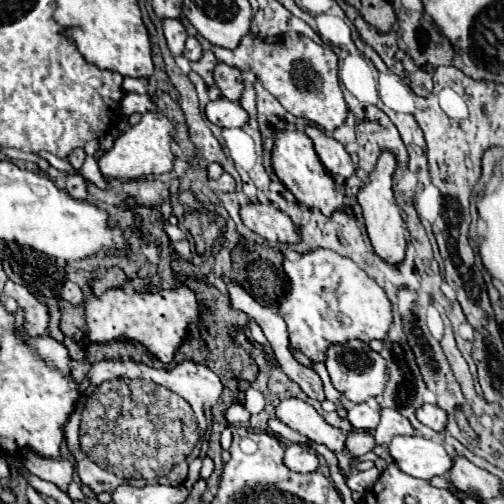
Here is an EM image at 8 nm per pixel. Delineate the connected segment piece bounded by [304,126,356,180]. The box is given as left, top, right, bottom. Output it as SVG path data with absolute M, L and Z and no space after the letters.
M306 126L306 136L314 142L314 150L322 162L322 166L336 178L336 180L348 180L354 172L356 166L350 158L350 154L344 150L344 146L326 136L322 130L318 130L316 126Z

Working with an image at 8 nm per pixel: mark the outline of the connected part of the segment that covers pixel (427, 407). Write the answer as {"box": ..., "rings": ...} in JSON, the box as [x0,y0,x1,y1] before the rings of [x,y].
{"box":[416,404,446,432],"rings":[[[422,404],[422,406],[416,410],[416,418],[418,418],[424,426],[428,426],[428,428],[432,428],[432,430],[436,430],[436,432],[442,432],[444,426],[446,426],[446,412],[440,410],[438,406],[432,406],[432,404]]]}

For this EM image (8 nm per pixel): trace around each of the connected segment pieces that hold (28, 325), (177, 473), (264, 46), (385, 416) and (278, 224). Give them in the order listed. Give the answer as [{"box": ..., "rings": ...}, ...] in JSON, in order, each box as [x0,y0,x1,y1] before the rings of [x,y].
[{"box":[4,282,48,336],"rings":[[[8,282],[8,286],[4,288],[6,296],[12,296],[18,306],[24,310],[24,332],[26,336],[44,336],[46,334],[46,326],[48,326],[48,308],[44,304],[40,304],[24,286],[12,284]]]},{"box":[156,462,188,486],"rings":[[[188,462],[178,464],[176,468],[172,468],[172,472],[168,472],[168,476],[160,476],[156,478],[156,484],[168,484],[168,486],[180,486],[184,484],[188,474]]]},{"box":[214,32,348,132],"rings":[[[288,32],[276,38],[256,38],[244,36],[234,50],[216,46],[214,54],[220,62],[234,68],[250,68],[262,86],[278,98],[278,102],[294,116],[300,116],[326,132],[336,130],[344,124],[348,116],[348,106],[344,102],[340,84],[338,84],[338,58],[330,46],[316,44],[314,40]]]},{"box":[374,408,414,444],"rings":[[[382,408],[380,410],[380,424],[374,432],[374,438],[378,444],[388,444],[388,440],[392,440],[392,436],[398,434],[414,434],[408,418],[404,418],[400,412],[392,410],[392,408]]]},{"box":[240,204,300,242],"rings":[[[242,204],[240,216],[244,226],[248,226],[252,232],[262,236],[268,242],[296,242],[300,240],[296,236],[292,220],[278,208],[270,204]]]}]

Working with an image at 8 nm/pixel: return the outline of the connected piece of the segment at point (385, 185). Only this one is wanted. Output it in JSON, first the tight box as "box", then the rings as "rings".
{"box":[358,152,406,266],"rings":[[[382,152],[370,182],[358,192],[358,204],[362,206],[362,214],[364,214],[364,222],[366,222],[366,230],[372,242],[374,252],[388,264],[398,266],[404,260],[404,252],[406,252],[406,240],[404,234],[406,230],[402,228],[402,212],[394,202],[394,194],[392,194],[392,172],[396,168],[396,160],[390,152]]]}

